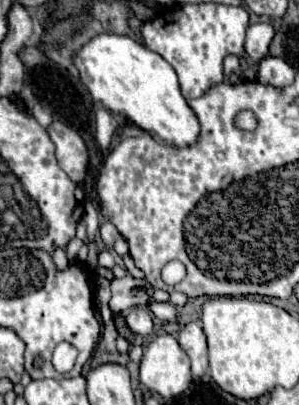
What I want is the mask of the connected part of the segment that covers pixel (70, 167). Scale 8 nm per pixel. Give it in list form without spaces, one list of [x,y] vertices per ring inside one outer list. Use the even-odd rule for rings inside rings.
[[[51,121],[51,125],[47,127],[47,133],[57,147],[55,157],[57,157],[59,167],[67,173],[71,181],[81,183],[87,173],[89,153],[87,153],[87,145],[81,139],[79,131],[71,129],[69,125],[61,121]]]

